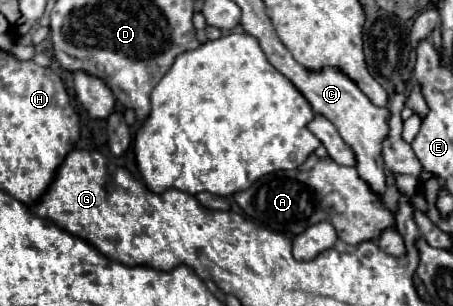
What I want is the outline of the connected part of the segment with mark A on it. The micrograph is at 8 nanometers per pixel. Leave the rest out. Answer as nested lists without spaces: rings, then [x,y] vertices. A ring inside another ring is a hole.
[[[311,154],[305,164],[295,170],[263,176],[233,198],[255,224],[275,230],[287,238],[301,234],[317,222],[331,222],[341,240],[357,246],[357,242],[377,242],[379,234],[387,230],[387,226],[395,226],[395,214],[385,206],[381,196],[375,198],[375,194],[367,190],[367,182],[359,178],[355,168],[341,166],[331,158],[317,158],[315,154]]]

